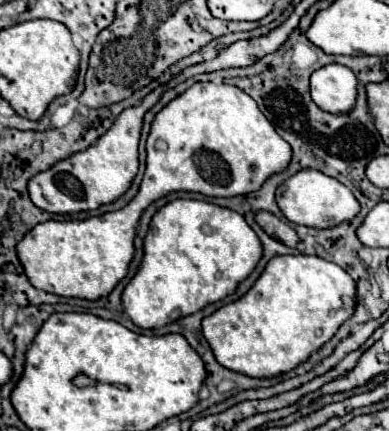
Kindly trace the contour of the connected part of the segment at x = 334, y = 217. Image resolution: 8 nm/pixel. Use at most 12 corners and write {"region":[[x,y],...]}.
{"region":[[312,168],[276,188],[290,222],[330,228],[360,212],[342,182]]}

